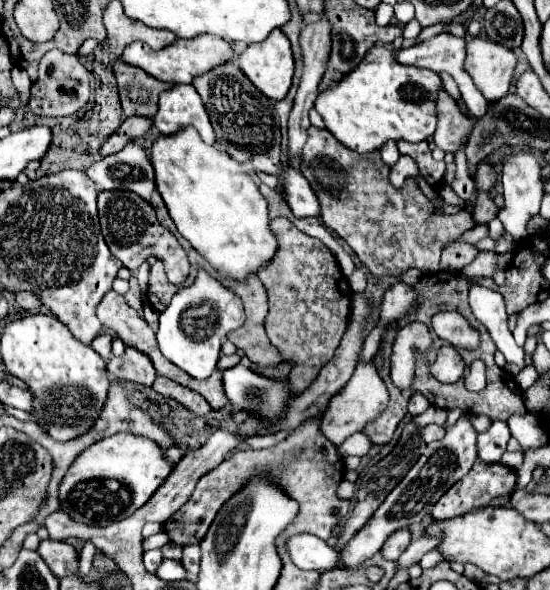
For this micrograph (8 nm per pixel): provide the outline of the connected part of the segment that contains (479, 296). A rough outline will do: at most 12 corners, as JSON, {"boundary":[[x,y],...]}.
{"boundary":[[469,280],[469,304],[509,364],[525,368],[525,352],[507,328],[499,292]]}

